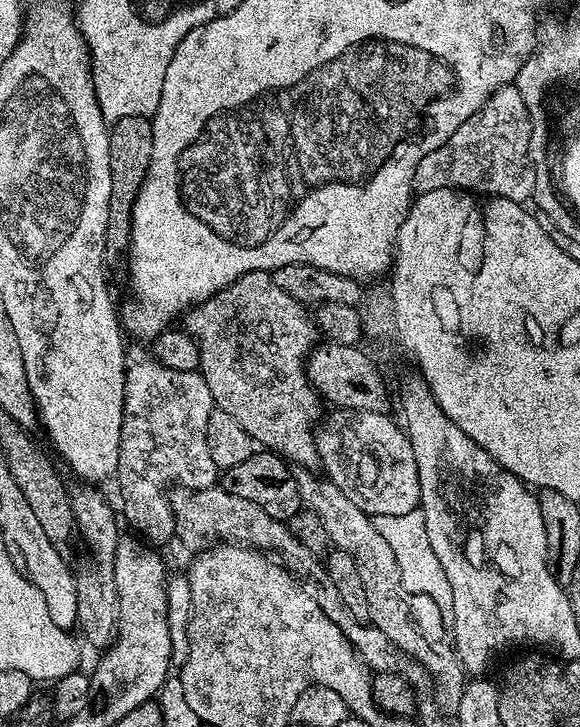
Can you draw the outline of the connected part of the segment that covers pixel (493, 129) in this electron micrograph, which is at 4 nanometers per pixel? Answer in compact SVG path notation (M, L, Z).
M515 86L499 88L474 115L466 118L462 126L458 126L458 130L454 130L454 134L450 134L446 143L438 146L438 150L426 154L422 162L418 162L418 170L414 170L412 187L417 193L454 188L467 190L472 194L483 194L488 198L501 196L507 200L528 202L530 200L529 188L514 188L513 185L521 182L529 171L529 153L533 147L533 139L532 117L527 112L527 105L523 101L522 94Z

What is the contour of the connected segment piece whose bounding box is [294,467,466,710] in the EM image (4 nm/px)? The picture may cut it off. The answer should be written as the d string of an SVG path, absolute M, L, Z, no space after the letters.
M297 467L294 475L300 491L300 503L320 519L326 535L332 539L333 549L350 554L358 566L362 586L366 586L366 602L370 605L369 619L373 628L382 630L391 644L398 646L410 660L416 660L428 671L436 692L436 700L444 708L455 710L464 693L466 673L450 639L450 628L434 598L406 590L396 550L382 534L378 534L373 517L360 509L359 503L339 484L324 478L320 481L315 471Z

